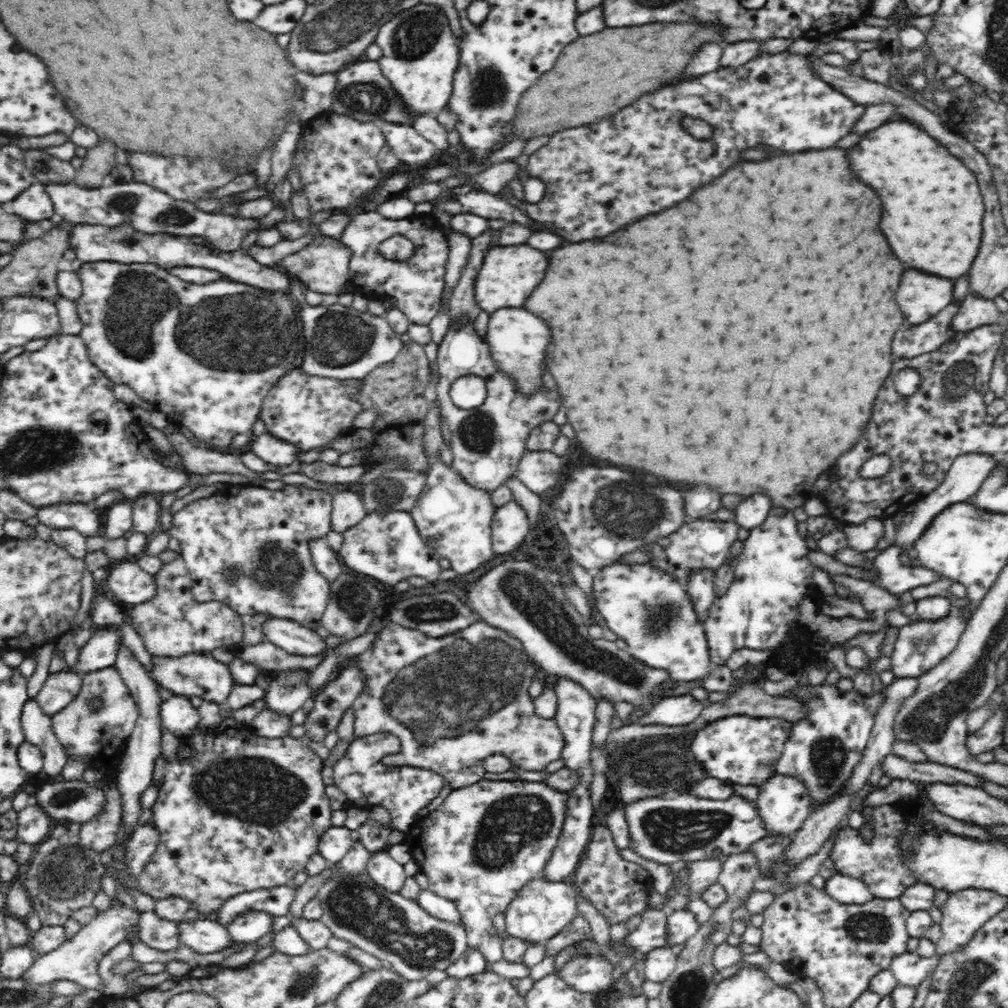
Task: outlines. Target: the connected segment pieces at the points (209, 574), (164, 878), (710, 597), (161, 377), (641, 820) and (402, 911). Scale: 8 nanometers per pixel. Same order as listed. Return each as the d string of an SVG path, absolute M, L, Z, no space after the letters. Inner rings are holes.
M228 483L226 488L232 488L232 494L216 492L173 514L170 536L177 538L182 547L181 558L190 574L194 600L200 603L216 600L240 616L268 614L271 619L296 620L316 632L328 606L331 589L329 581L322 577L312 561L309 540L325 537L331 530L332 492L304 485L270 490L258 485L240 488ZM230 570L237 572L232 581L228 580Z
M240 728L236 736L228 736L222 732L198 732L198 734L188 735L188 738L182 738L182 744L178 746L178 754L174 760L168 762L162 756L154 760L151 779L154 780L154 786L156 784L160 786L160 790L158 790L158 800L152 806L152 826L158 831L160 841L157 842L150 862L144 866L142 874L138 876L137 889L156 900L169 896L184 897L192 903L192 906L195 906L202 916L208 918L211 913L219 910L229 898L241 892L290 884L298 872L305 870L311 856L318 853L317 846L322 834L332 827L330 799L324 793L326 785L320 776L324 760L308 747L307 740L306 748L304 748L304 741L303 738L298 739L290 735L285 737L256 736L256 731L248 730L248 728Z
M704 568L700 572L692 572L688 576L687 591L690 593L691 600L694 601L694 608L696 608L699 620L706 622L708 610L716 600L714 591L715 572Z
M94 261L93 263L82 263L80 268L81 296L74 300L74 307L77 310L78 319L82 322L79 335L87 346L87 354L90 361L98 364L98 368L109 376L115 384L127 384L156 410L164 412L169 422L180 427L188 435L194 435L197 439L206 442L209 447L222 446L229 448L232 438L236 434L250 435L254 422L259 418L259 410L262 408L262 401L266 398L268 391L275 382L285 375L290 369L296 366L296 340L300 336L298 318L296 318L296 306L292 304L290 294L280 294L280 291L260 292L260 287L240 283L240 281L216 279L209 283L190 283L180 280L180 277L169 273L165 268L157 264L124 264L112 261Z
M690 793L673 798L646 797L625 805L624 815L630 829L629 848L660 864L714 858L724 862L730 855L748 851L754 842L768 836L757 801L740 795L726 800L700 798Z
M366 869L356 876L344 874L340 878L328 878L315 896L322 906L320 919L328 926L333 936L376 956L409 981L422 980L434 970L446 970L449 964L460 959L469 948L466 929L462 923L432 916L416 900L404 898L399 892L386 890L376 884Z

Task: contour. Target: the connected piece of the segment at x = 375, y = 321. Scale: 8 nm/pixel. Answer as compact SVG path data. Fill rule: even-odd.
M300 298L302 308L302 334L303 334L303 360L300 362L302 371L310 375L320 375L322 377L334 377L334 379L362 379L370 374L377 366L390 362L397 358L403 350L405 338L402 338L390 327L384 315L376 316L368 310L360 311L354 307L342 306L335 303L330 306L308 306Z

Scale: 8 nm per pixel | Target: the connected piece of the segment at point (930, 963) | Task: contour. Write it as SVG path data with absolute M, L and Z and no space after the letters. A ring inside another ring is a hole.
M906 951L892 957L889 969L896 977L898 984L905 987L918 987L928 976L933 976L938 961L938 954L931 957L921 957L915 952Z

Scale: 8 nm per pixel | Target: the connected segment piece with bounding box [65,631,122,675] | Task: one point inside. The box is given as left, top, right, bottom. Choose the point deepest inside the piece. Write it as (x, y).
(100, 650)

